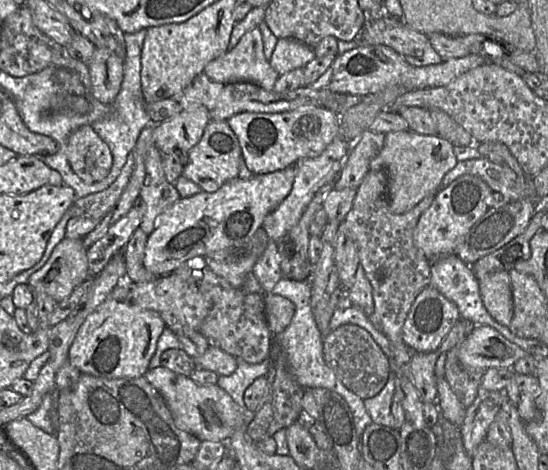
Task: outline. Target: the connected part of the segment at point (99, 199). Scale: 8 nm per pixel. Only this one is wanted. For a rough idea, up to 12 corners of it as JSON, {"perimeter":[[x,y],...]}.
{"perimeter":[[133,151],[105,190],[77,198],[70,217],[101,220],[127,186]]}

